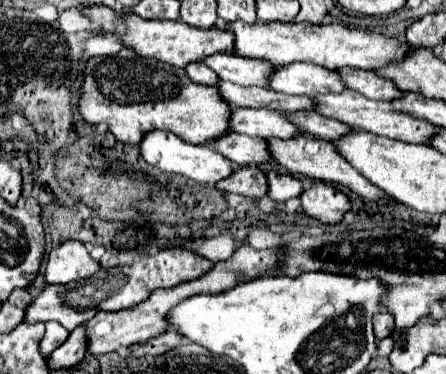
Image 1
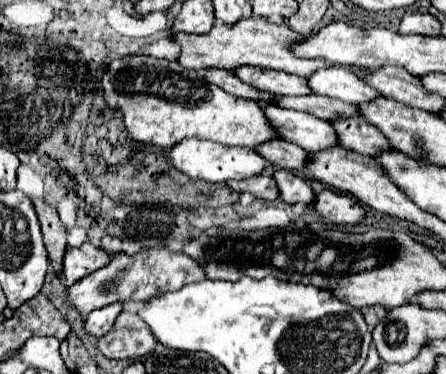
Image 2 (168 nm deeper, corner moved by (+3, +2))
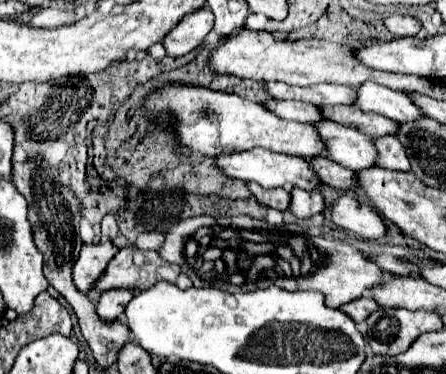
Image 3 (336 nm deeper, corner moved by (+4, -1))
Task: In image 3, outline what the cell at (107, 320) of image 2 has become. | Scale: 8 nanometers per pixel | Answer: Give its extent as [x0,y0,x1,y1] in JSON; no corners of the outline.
[97,290,133,322]

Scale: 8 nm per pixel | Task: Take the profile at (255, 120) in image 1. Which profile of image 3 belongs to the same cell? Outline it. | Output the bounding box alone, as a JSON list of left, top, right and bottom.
[313,120,375,170]

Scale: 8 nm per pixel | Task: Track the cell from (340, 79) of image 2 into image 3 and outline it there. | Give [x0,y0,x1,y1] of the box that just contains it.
[355,82,423,122]

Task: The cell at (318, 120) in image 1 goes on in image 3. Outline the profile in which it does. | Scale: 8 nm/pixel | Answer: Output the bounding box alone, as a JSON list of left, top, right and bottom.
[375,136,411,172]

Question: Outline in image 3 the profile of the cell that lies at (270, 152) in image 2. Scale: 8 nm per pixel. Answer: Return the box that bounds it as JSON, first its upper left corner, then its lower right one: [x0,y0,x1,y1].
[307,156,357,190]

